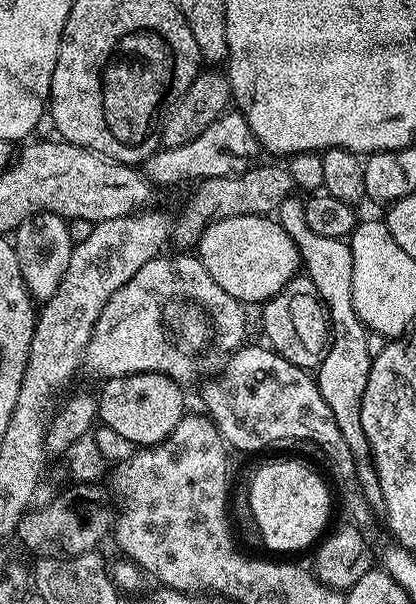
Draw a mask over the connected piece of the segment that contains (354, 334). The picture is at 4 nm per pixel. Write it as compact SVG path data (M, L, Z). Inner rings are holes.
M290 194L275 209L274 215L284 231L297 243L299 260L305 276L312 279L317 294L326 305L330 321L329 351L318 366L314 378L318 390L324 396L325 403L332 410L340 433L347 440L348 449L352 451L355 462L355 480L362 493L361 498L369 508L381 510L383 505L383 489L377 469L373 466L370 455L370 440L361 422L360 407L363 405L364 390L371 375L373 355L369 351L370 333L355 308L352 307L352 253L349 242L343 238L322 237L310 231L306 225L305 200L299 194Z

